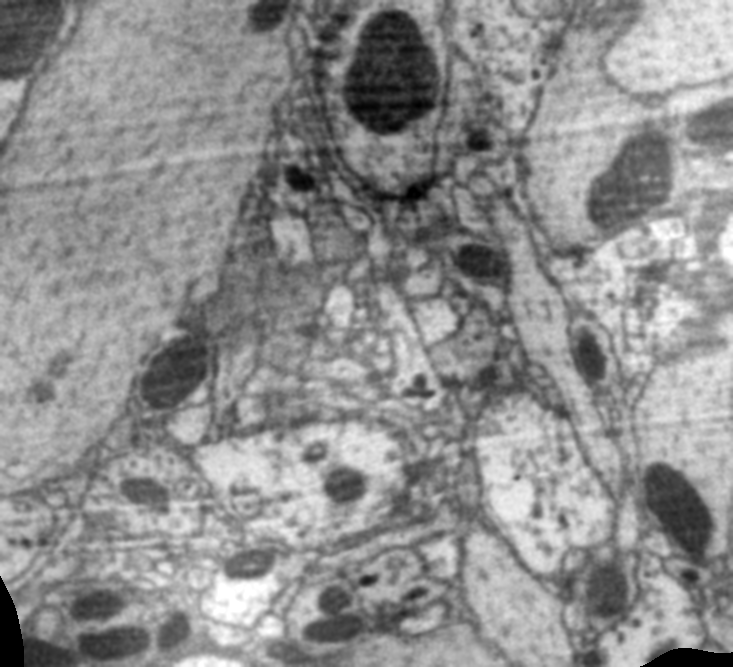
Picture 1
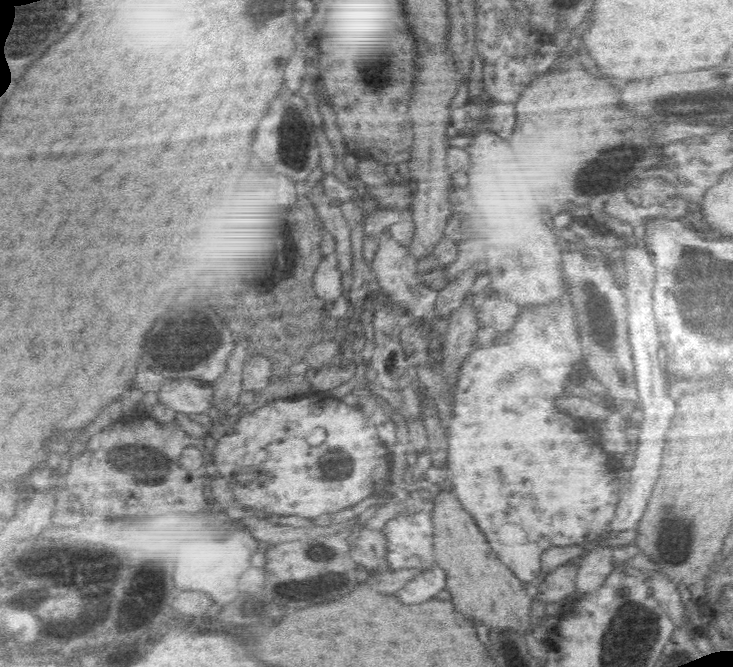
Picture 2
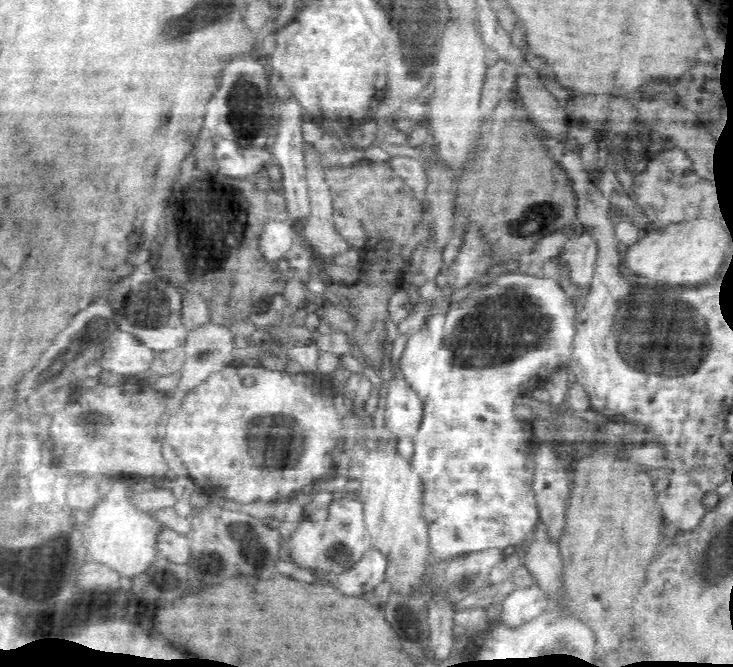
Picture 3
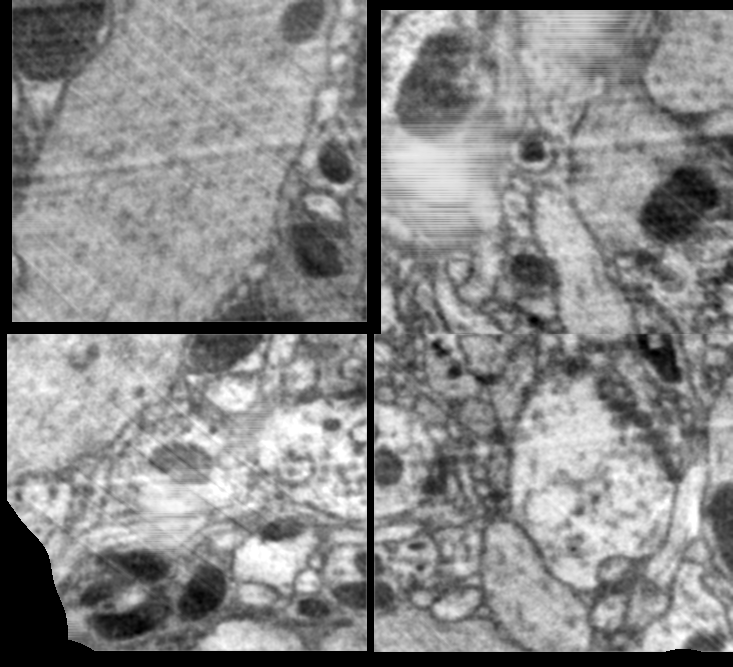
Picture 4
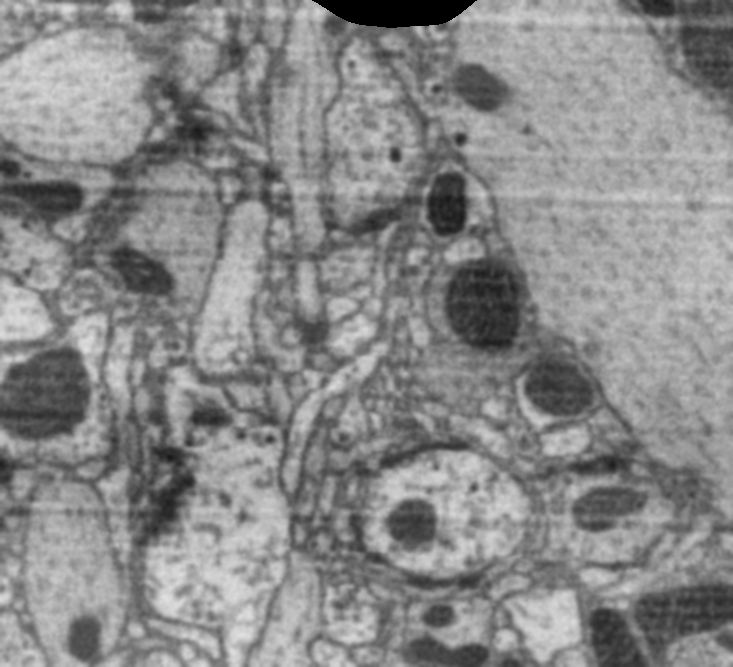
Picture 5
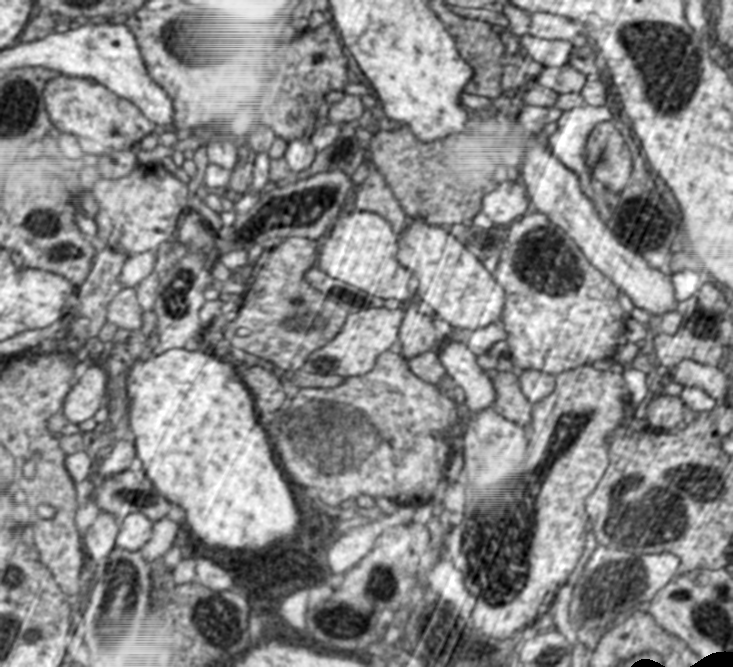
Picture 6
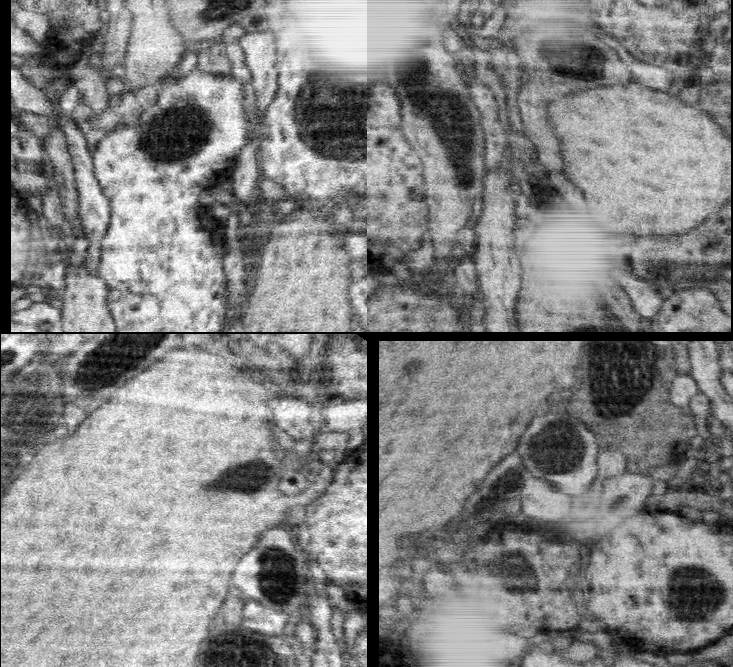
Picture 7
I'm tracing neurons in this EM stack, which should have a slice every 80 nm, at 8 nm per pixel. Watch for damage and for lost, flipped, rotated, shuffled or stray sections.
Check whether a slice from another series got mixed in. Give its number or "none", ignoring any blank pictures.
6

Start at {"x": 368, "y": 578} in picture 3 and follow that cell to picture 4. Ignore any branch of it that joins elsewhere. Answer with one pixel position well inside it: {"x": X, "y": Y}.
{"x": 461, "y": 604}

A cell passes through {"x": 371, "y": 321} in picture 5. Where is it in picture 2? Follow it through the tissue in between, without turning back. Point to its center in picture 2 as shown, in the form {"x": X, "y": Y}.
{"x": 399, "y": 276}

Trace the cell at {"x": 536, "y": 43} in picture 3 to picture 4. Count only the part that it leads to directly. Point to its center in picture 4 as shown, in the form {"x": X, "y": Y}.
{"x": 720, "y": 45}

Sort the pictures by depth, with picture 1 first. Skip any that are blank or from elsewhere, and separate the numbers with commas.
1, 4, 2, 5, 7, 3

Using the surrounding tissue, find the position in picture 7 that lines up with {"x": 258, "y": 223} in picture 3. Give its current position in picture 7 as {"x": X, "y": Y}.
{"x": 662, "y": 370}

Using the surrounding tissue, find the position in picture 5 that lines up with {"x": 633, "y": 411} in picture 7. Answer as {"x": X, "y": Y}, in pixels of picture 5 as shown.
{"x": 475, "y": 353}

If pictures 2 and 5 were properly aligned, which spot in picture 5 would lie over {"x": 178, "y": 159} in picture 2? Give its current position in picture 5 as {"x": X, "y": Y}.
{"x": 565, "y": 217}

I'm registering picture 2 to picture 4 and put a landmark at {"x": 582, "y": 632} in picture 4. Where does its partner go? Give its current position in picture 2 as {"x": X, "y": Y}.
{"x": 528, "y": 611}

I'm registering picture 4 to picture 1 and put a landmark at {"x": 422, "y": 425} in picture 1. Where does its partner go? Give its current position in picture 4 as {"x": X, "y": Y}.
{"x": 456, "y": 421}

